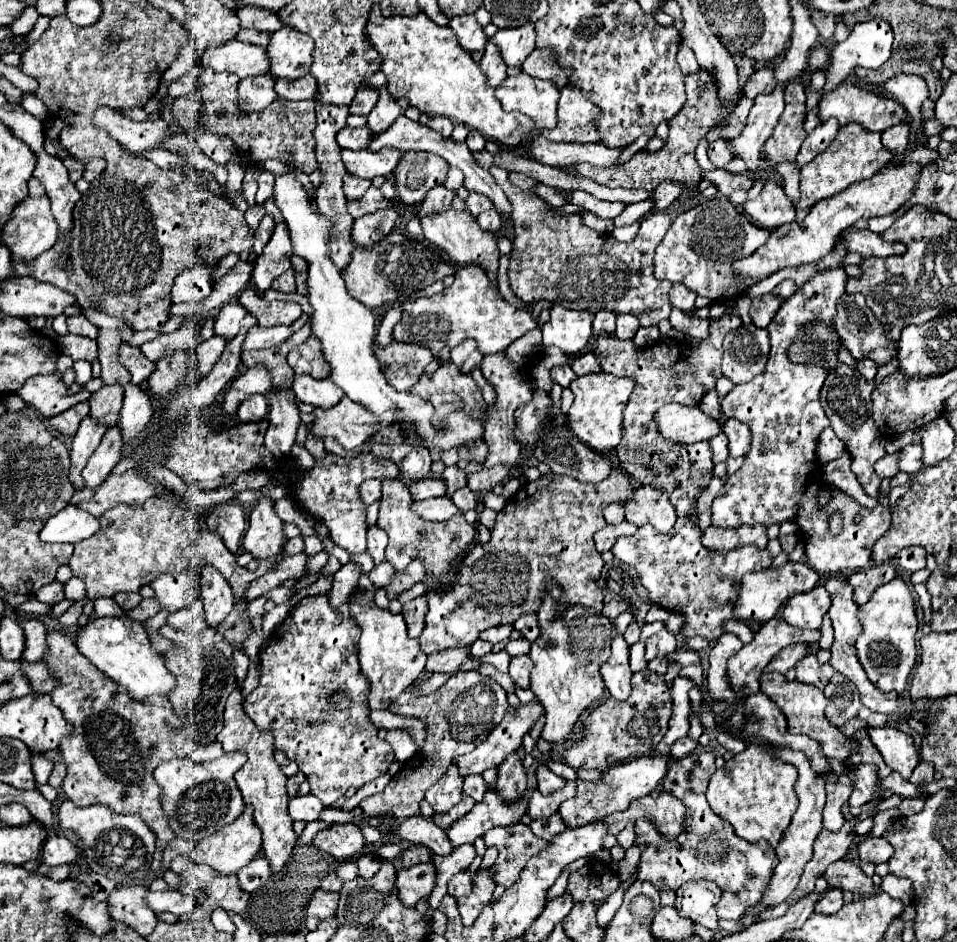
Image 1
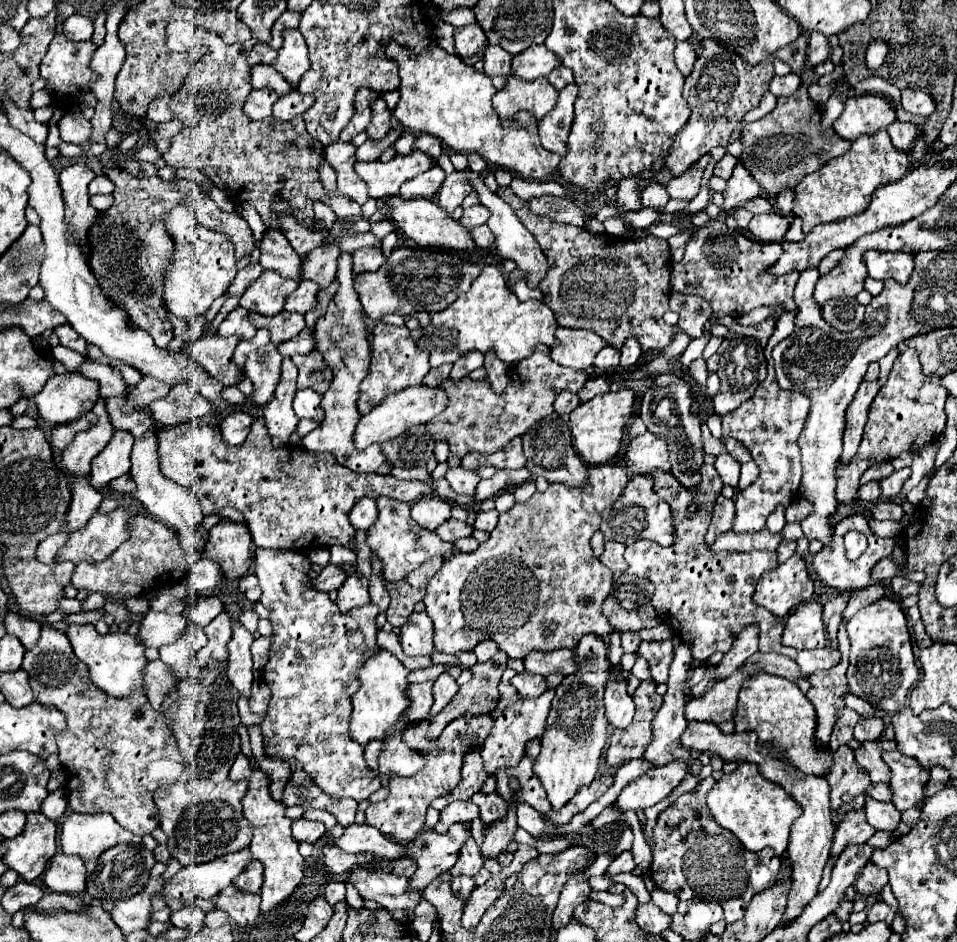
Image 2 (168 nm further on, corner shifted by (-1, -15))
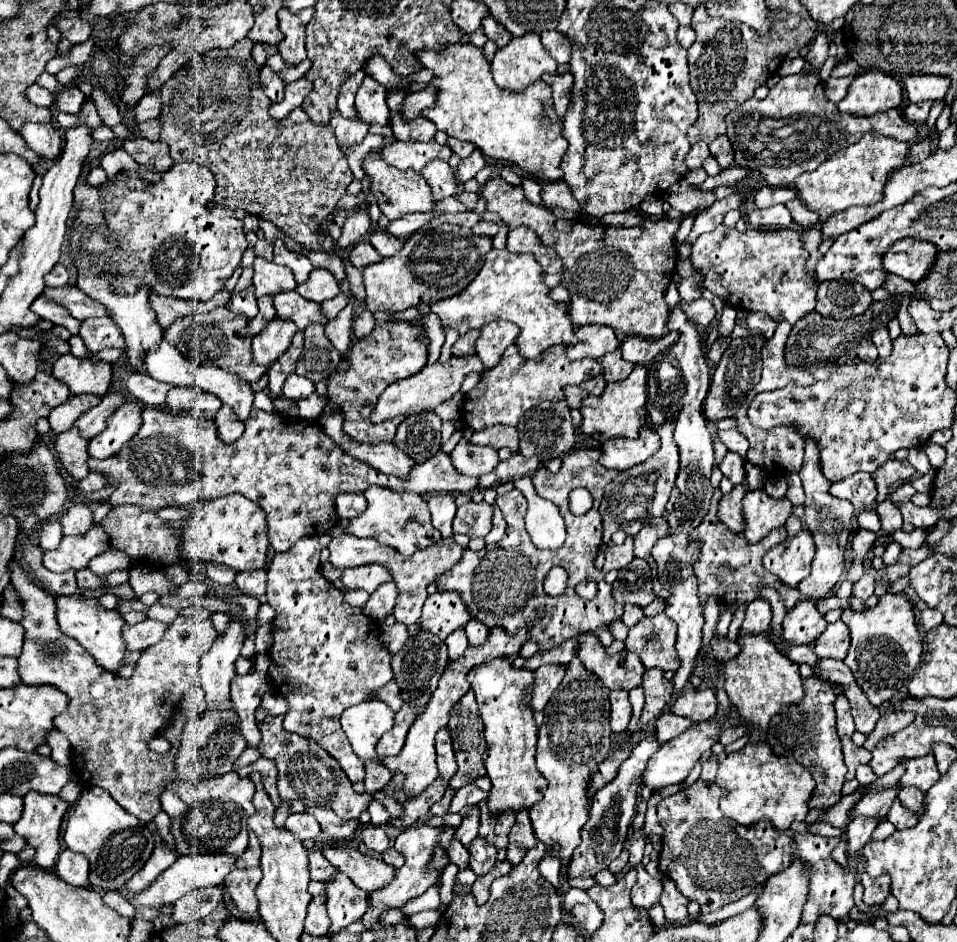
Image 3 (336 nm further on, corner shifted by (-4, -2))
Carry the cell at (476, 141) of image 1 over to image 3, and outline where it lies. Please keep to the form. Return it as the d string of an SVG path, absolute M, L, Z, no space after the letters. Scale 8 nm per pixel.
M447 139L447 145L451 147L451 151L459 157L469 157L473 153L473 147L469 143L461 143L457 139Z

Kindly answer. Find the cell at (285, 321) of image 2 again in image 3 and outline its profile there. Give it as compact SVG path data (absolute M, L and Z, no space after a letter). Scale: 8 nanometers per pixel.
M283 291L273 297L277 315L283 319L293 319L299 329L305 329L311 323L327 323L329 319L321 313L321 305L315 301L303 299L297 291Z

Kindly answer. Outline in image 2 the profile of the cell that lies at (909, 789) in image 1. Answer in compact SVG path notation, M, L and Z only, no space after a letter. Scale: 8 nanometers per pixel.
M872 784L870 788L868 788L868 792L866 794L870 794L870 796L874 796L876 800L884 800L884 802L890 802L892 800L892 792L890 792L890 788L884 784Z

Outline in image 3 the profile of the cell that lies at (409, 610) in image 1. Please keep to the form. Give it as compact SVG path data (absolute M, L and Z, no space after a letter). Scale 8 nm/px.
M437 591L427 597L419 627L425 627L425 631L433 631L433 635L441 635L441 639L445 639L451 631L465 627L469 619L469 609L461 601L459 593Z

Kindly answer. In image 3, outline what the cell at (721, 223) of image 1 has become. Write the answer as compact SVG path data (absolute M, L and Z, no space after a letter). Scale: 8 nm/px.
M721 225L693 243L689 259L695 267L705 271L705 287L731 307L741 311L761 311L775 321L795 325L813 311L819 285L817 275L809 273L805 267L807 257L801 233L795 229L749 229L741 233Z

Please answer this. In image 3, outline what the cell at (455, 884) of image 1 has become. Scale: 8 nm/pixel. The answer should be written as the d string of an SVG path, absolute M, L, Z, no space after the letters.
M453 839L449 843L449 849L447 849L447 855L449 855L449 861L455 863L459 869L467 869L469 867L469 851L463 843L459 843L457 839Z

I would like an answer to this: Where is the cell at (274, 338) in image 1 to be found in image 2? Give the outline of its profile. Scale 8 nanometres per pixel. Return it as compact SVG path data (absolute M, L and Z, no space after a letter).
M304 328L292 340L286 340L286 342L278 344L278 352L282 356L288 356L288 358L292 358L294 354L308 354L308 352L312 352L314 350L314 340L312 340L310 332L312 332L310 328Z

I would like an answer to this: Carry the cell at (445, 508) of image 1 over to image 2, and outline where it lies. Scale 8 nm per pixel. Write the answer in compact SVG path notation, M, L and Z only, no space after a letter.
M454 518L446 520L442 526L438 526L434 532L444 540L444 542L456 542L458 538L464 538L464 536L470 536L472 534L472 526L466 524L466 522L458 522Z

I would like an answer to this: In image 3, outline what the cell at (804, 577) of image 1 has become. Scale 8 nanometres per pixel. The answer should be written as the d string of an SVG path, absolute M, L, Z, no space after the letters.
M801 529L793 539L785 539L777 547L771 547L763 557L763 565L767 571L785 581L785 585L797 587L799 581L811 571L813 553L815 545L811 533Z

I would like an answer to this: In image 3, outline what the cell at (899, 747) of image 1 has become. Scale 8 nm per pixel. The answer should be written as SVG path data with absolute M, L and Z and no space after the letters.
M933 753L925 755L925 757L917 757L917 759L907 759L907 761L901 761L901 763L905 763L905 767L907 767L905 775L899 781L899 785L903 785L903 787L913 785L921 793L927 793L941 777L939 771L937 771Z

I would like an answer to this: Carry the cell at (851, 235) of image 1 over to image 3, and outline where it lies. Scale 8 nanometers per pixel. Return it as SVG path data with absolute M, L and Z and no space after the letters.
M901 239L883 255L883 265L889 273L895 273L911 283L921 283L935 265L937 247L927 241Z

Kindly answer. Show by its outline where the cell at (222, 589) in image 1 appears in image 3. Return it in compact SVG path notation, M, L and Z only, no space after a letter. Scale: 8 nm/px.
M229 621L225 635L217 637L213 647L201 659L201 687L205 691L207 709L225 709L229 703L229 687L235 677L235 661L241 655L243 631L239 621Z

